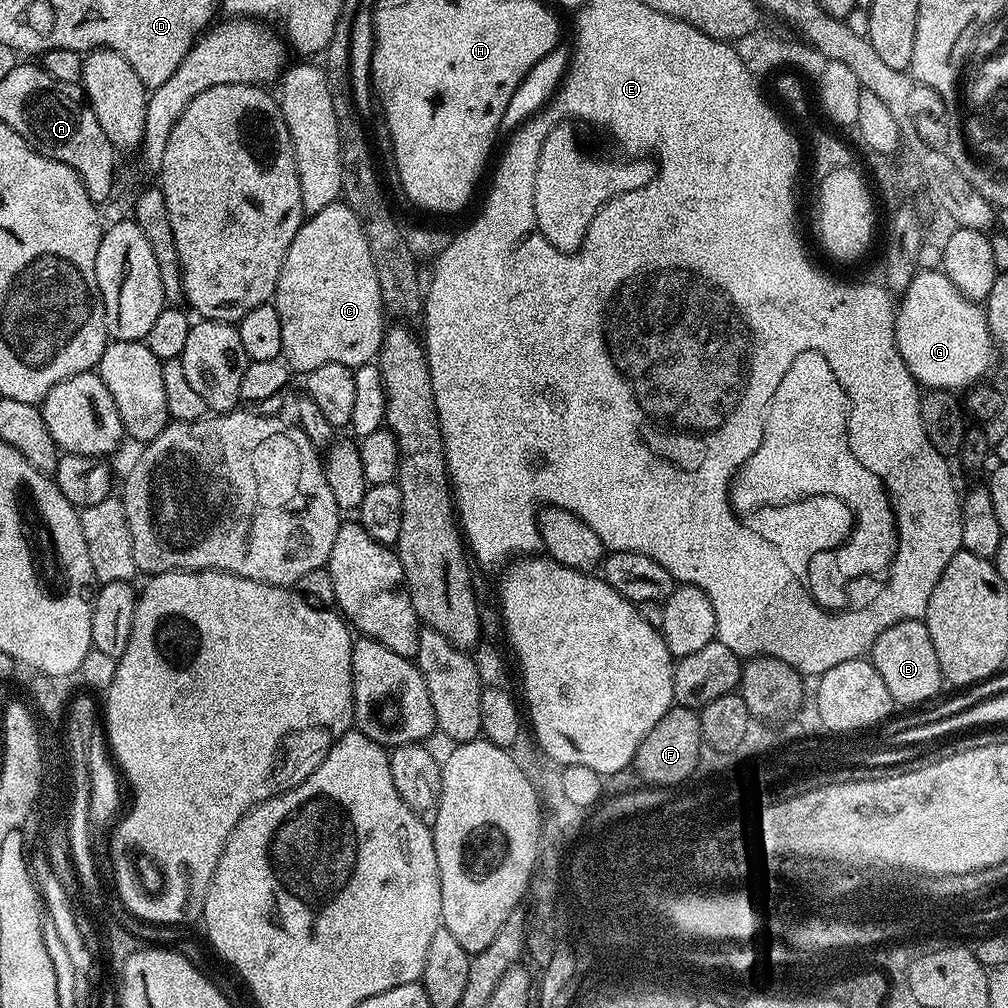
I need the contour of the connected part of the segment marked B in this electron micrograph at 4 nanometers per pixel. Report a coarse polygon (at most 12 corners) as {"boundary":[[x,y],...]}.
{"boundary":[[923,619],[878,634],[870,659],[897,705],[942,685]]}

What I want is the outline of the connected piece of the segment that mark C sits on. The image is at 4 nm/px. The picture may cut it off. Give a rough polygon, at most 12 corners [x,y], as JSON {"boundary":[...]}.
{"boundary":[[348,203],[301,224],[274,303],[293,373],[379,357],[384,303]]}

